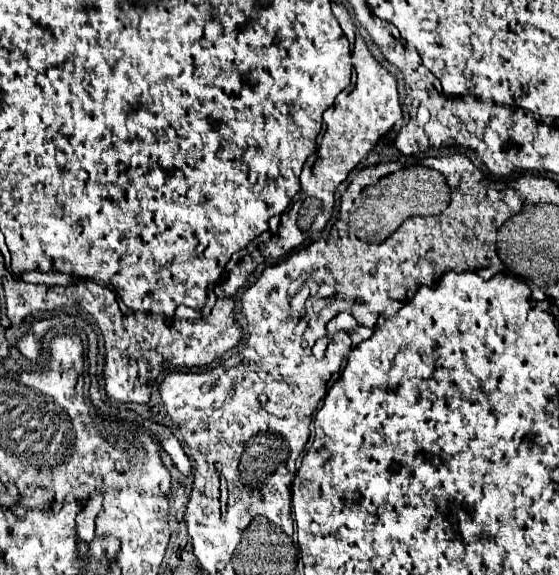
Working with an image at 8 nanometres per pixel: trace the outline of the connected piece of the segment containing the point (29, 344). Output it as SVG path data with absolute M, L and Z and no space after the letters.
M31 330L27 332L27 336L23 336L23 338L19 340L17 348L19 348L19 352L21 352L25 358L29 358L31 362L37 364L39 356L41 356L41 344L35 340L35 334L33 334Z

